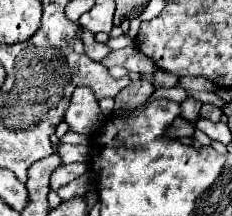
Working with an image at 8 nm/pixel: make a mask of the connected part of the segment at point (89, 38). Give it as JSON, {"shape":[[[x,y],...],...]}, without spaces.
{"shape":[[[83,29],[81,39],[83,39],[83,45],[85,45],[87,57],[93,59],[93,61],[103,61],[103,59],[111,53],[109,45],[107,45],[107,43],[99,43],[99,41],[95,39],[95,35],[93,35],[91,31],[87,31],[87,29]]]}

